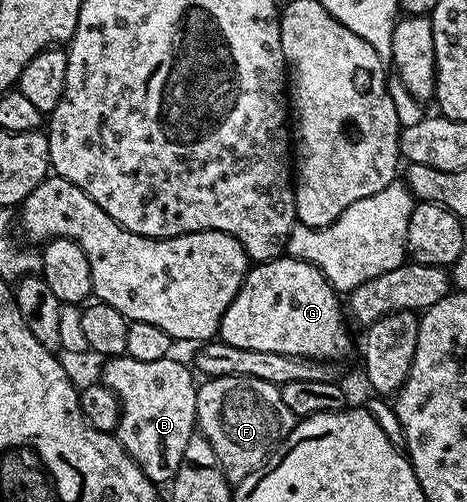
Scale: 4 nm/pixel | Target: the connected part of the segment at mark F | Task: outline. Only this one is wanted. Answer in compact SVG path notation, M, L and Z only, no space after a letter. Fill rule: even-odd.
M253 376L207 378L198 383L195 395L198 433L204 434L209 444L213 444L223 474L232 484L245 480L249 472L259 469L272 457L273 451L289 436L297 421L285 400L281 400L279 387Z

